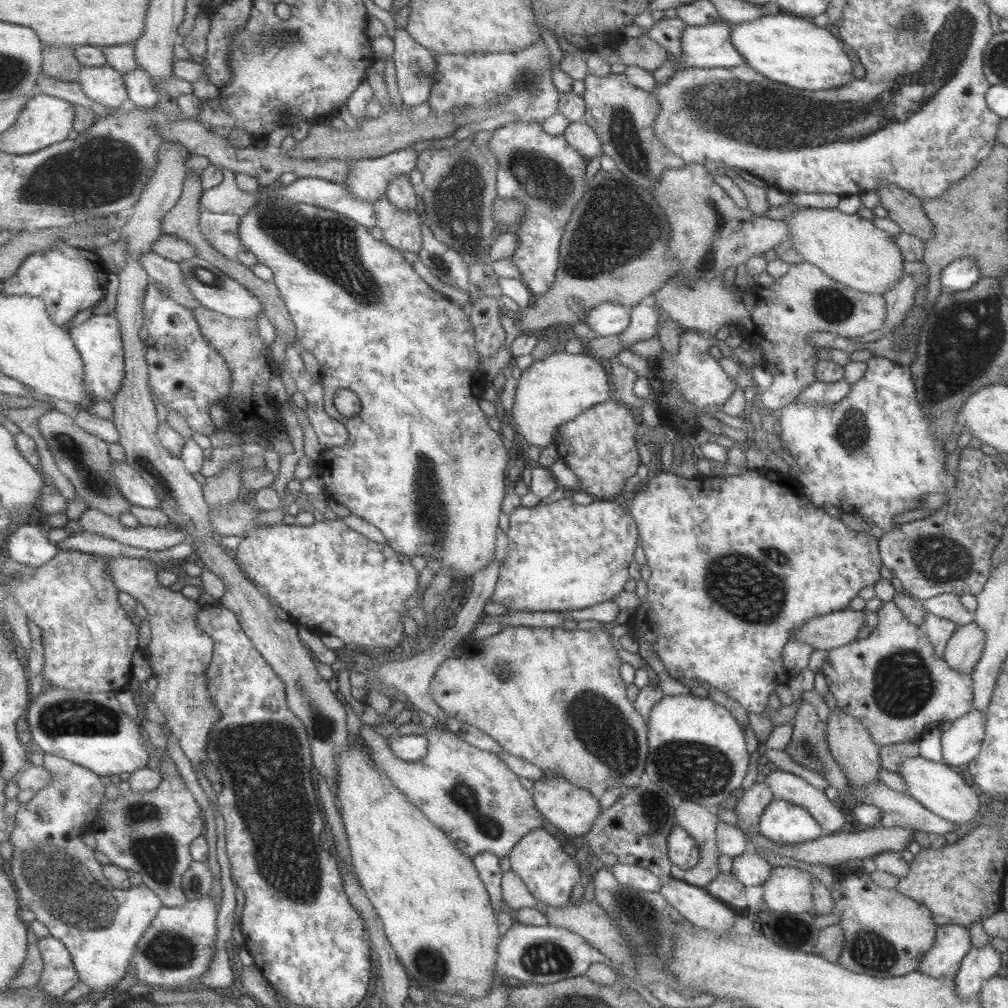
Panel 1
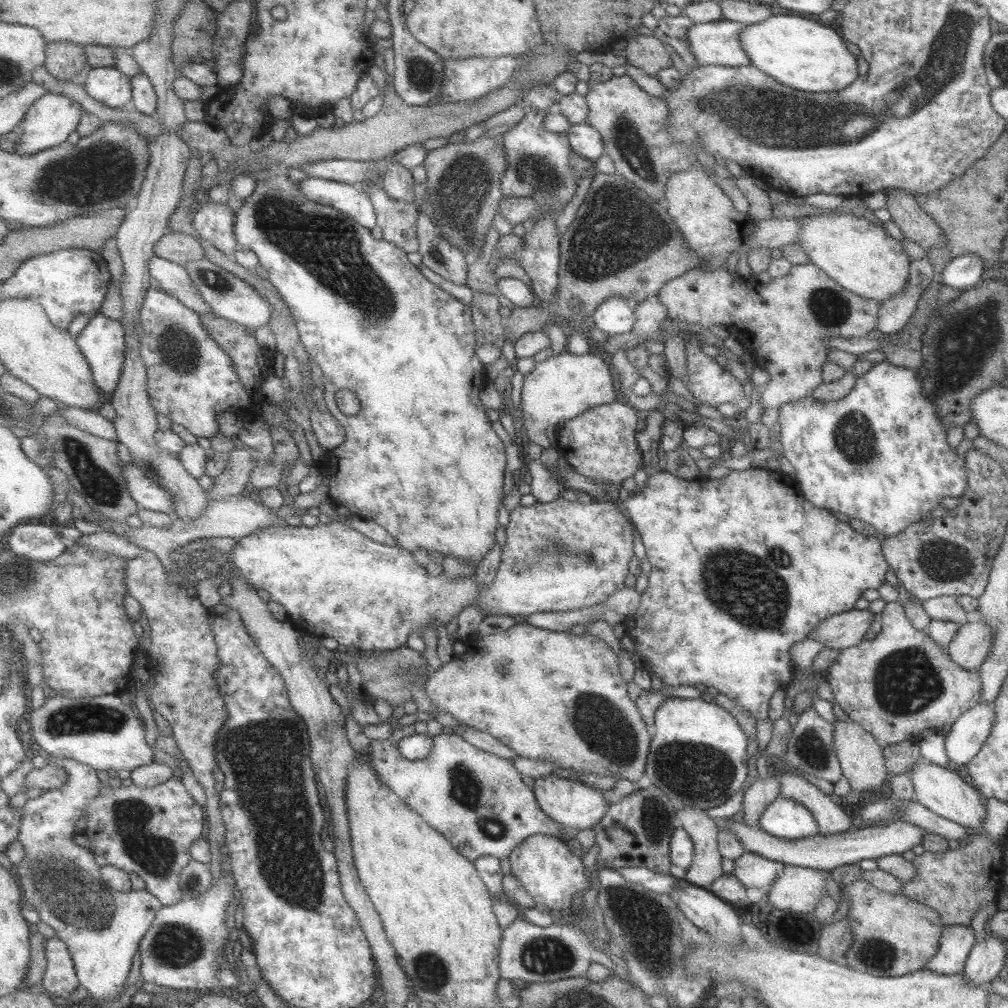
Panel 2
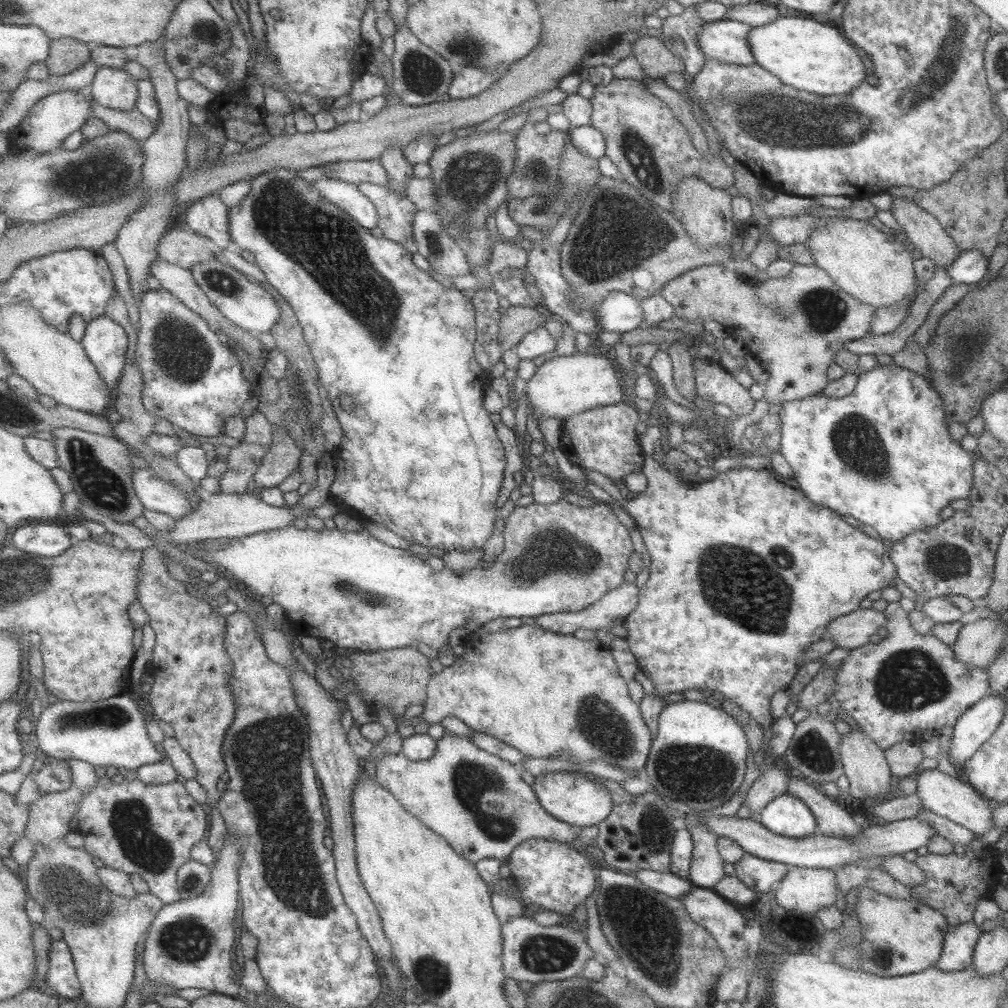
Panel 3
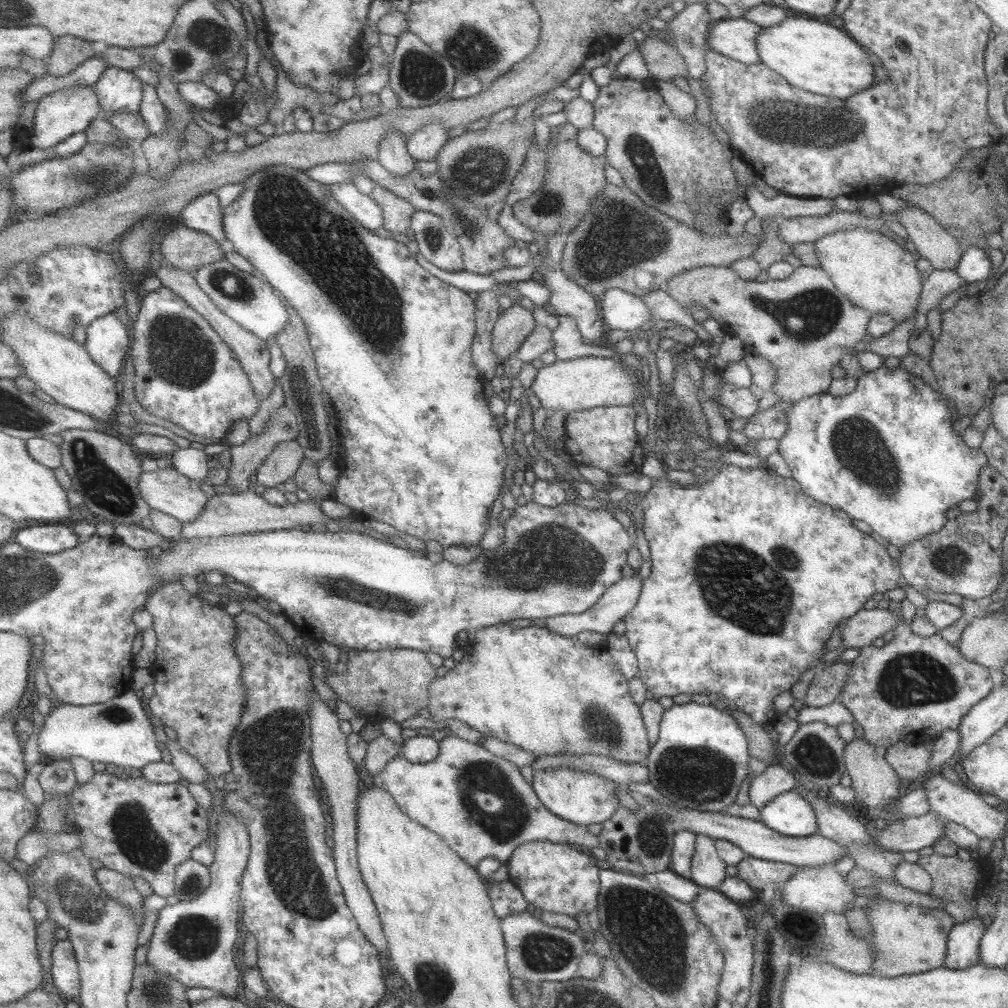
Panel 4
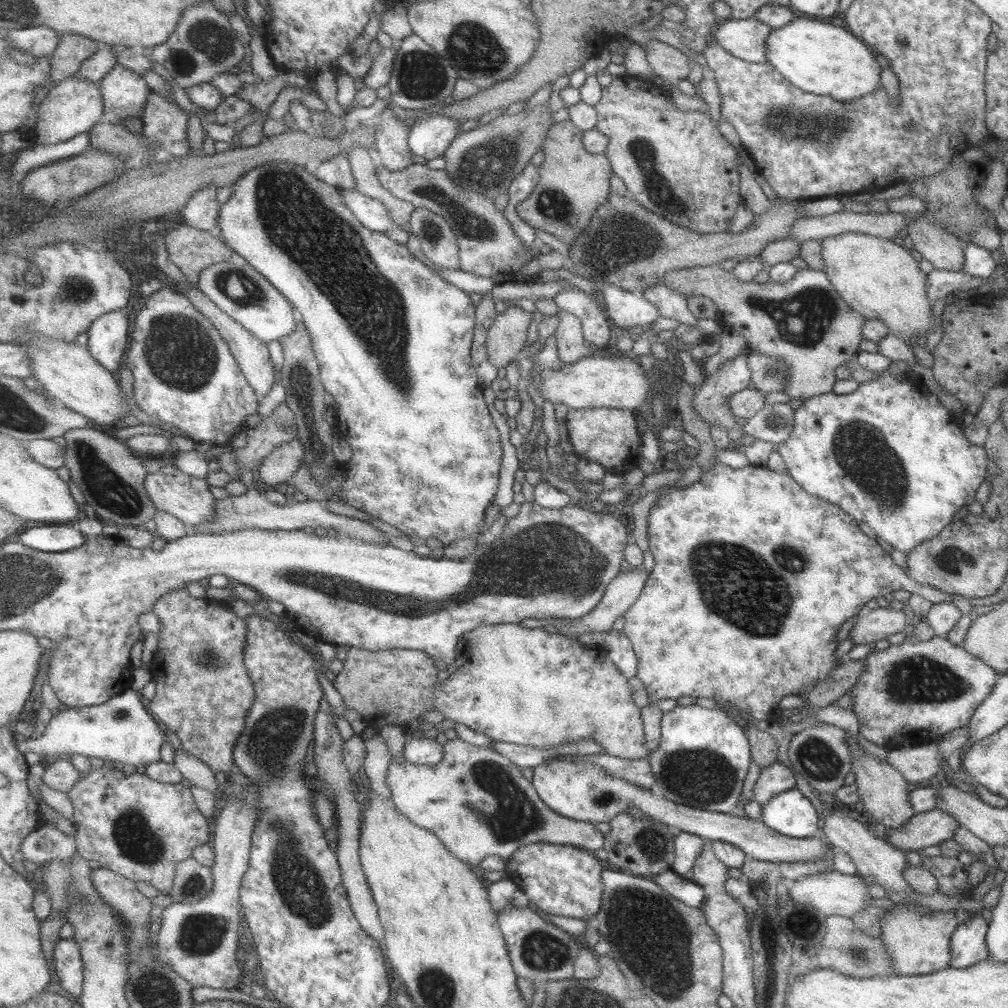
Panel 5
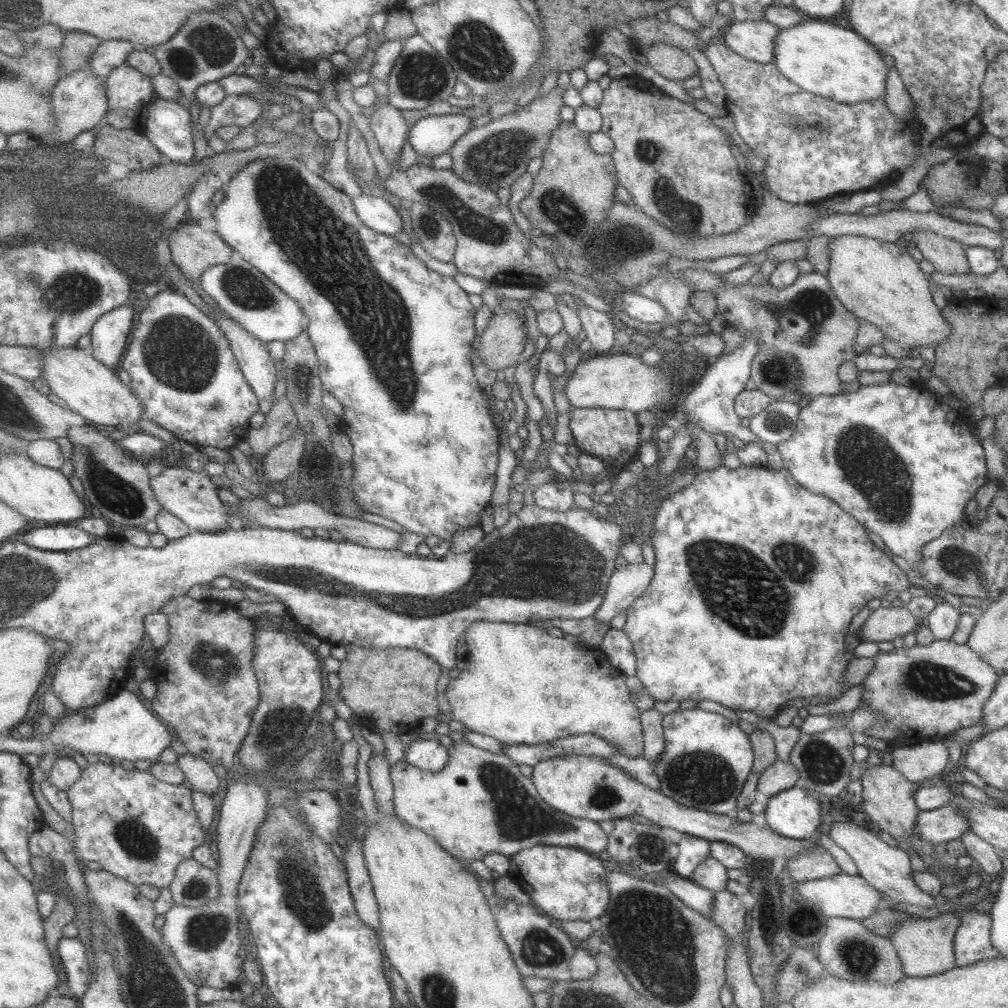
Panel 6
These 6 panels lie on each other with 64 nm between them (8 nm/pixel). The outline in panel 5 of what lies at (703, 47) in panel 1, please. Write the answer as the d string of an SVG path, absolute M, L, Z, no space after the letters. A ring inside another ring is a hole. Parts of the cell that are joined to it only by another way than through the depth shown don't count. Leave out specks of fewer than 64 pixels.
M727 19L718 21L708 38L738 59L761 63L765 62L765 36L769 32L769 25L755 19Z

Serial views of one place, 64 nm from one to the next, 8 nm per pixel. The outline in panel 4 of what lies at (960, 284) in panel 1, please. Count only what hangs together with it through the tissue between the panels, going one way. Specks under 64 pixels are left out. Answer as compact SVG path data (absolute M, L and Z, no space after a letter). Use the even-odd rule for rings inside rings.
M971 246L963 249L961 259L953 272L959 277L960 283L976 288L979 282L985 282L990 276L991 266L987 252Z

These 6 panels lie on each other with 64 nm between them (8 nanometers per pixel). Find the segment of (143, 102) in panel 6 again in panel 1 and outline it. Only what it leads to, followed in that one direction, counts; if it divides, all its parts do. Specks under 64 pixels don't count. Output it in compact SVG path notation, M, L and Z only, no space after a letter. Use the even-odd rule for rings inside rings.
M107 64L105 66L84 66L79 82L90 99L106 107L120 108L129 103L128 85L124 73Z

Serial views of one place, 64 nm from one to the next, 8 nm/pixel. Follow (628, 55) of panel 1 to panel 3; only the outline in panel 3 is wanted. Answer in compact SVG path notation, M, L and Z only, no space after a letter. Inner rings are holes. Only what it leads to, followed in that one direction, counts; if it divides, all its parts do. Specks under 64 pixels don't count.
M638 37L631 47L630 57L639 62L644 74L651 78L662 79L667 72L684 71L683 61L673 55L659 37Z

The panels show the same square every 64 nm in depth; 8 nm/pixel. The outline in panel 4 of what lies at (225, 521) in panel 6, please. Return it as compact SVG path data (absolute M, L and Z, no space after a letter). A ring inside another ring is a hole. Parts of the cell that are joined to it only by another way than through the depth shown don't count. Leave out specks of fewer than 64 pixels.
M167 463L164 467L161 465L152 471L143 472L139 478L139 484L143 497L155 510L170 514L181 523L197 520L210 500L210 497L201 490L201 481L191 480L181 471L167 467Z

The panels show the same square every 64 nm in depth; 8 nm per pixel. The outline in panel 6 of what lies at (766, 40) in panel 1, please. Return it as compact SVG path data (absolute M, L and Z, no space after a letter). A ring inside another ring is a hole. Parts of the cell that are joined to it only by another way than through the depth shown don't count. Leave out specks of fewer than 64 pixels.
M815 18L780 29L773 36L773 64L802 91L841 104L884 98L887 66L869 41L843 24L827 24Z

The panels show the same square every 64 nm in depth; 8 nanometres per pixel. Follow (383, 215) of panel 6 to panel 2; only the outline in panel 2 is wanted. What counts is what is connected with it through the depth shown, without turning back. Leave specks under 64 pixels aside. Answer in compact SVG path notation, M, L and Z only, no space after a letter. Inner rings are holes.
M311 176L299 183L299 189L307 199L333 206L367 229L378 226L378 215L373 201L359 185Z

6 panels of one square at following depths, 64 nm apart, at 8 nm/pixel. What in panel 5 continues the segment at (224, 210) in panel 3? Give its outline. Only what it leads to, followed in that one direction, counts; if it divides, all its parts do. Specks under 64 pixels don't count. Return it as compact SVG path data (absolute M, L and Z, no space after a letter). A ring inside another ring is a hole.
M209 185L197 191L181 210L188 226L218 234L218 219L222 208L218 200L217 185Z

